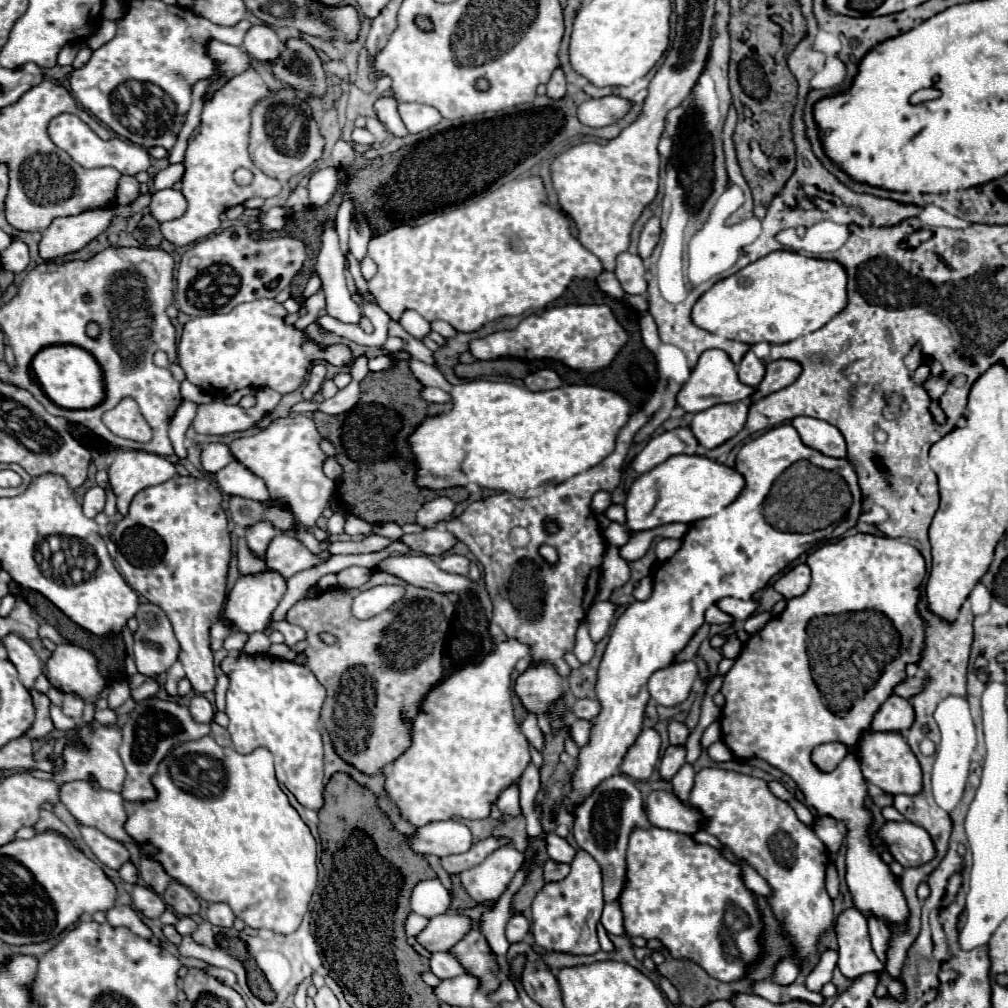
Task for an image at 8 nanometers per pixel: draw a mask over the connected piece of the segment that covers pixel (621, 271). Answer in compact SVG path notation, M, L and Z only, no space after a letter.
M622 252L618 256L614 274L616 274L618 282L622 284L624 292L628 292L628 294L646 294L648 284L644 280L644 272L646 272L646 266L644 266L644 262L638 254Z

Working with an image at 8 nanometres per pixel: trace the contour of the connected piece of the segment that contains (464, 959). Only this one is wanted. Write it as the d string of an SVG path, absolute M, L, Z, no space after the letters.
M478 928L468 930L466 936L460 942L456 942L448 952L460 962L460 966L468 974L478 978L478 992L488 996L500 986L502 970L498 958L490 950L484 934Z

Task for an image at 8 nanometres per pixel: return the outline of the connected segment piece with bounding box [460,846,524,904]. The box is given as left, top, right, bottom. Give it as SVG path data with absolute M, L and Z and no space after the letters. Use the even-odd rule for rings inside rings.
M512 846L496 848L478 866L460 872L462 886L478 904L492 902L504 894L512 876L520 870L522 860L522 852Z

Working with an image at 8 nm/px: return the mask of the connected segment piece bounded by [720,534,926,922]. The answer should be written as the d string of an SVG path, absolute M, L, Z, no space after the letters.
M854 534L832 544L824 544L816 552L808 554L806 564L812 570L810 588L802 596L786 600L784 612L774 616L762 630L746 640L734 666L724 676L720 690L726 696L720 720L722 740L734 752L734 756L762 758L786 772L804 794L808 806L812 806L818 814L828 814L846 826L846 882L854 904L862 914L874 914L882 922L906 920L906 902L902 900L902 892L898 892L898 884L894 884L896 878L890 874L888 864L884 864L870 846L868 824L872 822L872 816L864 808L868 792L866 782L862 780L862 770L858 768L858 760L854 760L854 756L846 756L830 774L822 774L810 760L810 752L818 744L854 744L854 736L858 736L858 712L862 702L858 700L850 710L842 712L832 712L828 708L812 678L812 672L806 672L804 628L810 618L820 614L862 610L888 614L888 620L900 634L900 652L904 654L900 654L900 674L898 670L892 670L892 680L884 680L884 684L878 680L870 688L878 688L878 694L872 694L878 706L878 702L884 700L884 694L892 692L892 686L904 678L904 666L908 662L916 664L920 658L924 644L924 624L916 612L916 604L918 584L926 576L926 562L922 554L910 544L902 544L897 539L884 536Z

